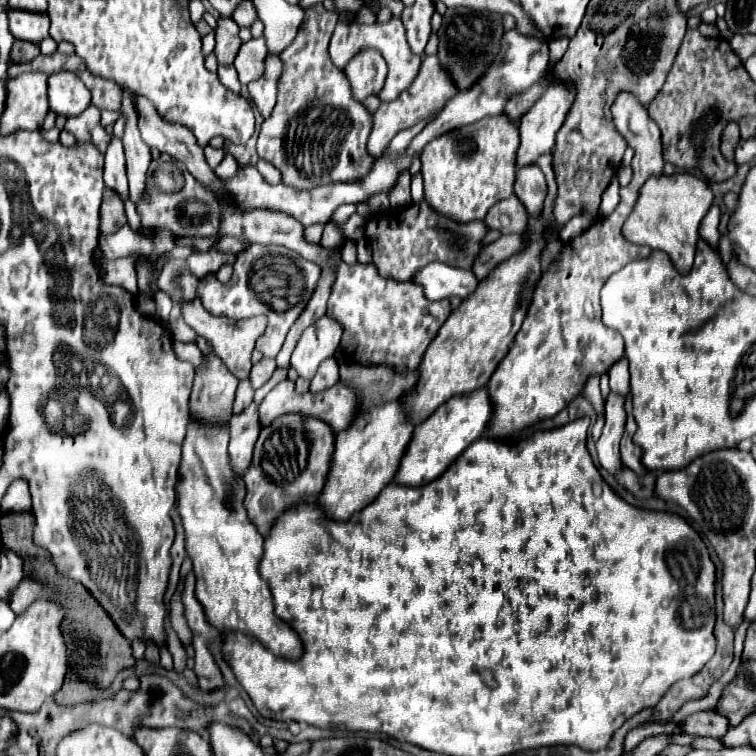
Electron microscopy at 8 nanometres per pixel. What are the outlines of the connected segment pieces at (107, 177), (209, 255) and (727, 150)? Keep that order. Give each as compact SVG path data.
M114 138L112 144L108 146L106 152L106 162L104 162L104 184L118 192L120 200L124 202L128 198L128 178L126 178L126 170L124 170L126 162L124 162L124 148L120 146L120 140Z
M210 250L210 252L196 252L188 258L188 264L192 266L192 272L200 278L206 276L208 272L216 274L224 264L234 264L236 256L230 252L220 252L220 250Z
M728 122L726 128L722 130L722 142L720 142L720 150L726 160L732 160L732 146L736 146L738 140L740 140L738 128L734 126L734 122Z

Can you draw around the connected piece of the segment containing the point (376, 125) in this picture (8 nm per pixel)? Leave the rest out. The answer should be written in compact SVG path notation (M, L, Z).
M426 56L422 66L420 66L420 72L418 76L414 78L414 82L408 86L408 90L404 90L404 94L400 94L400 98L396 98L394 102L382 102L380 108L374 112L372 116L372 132L368 136L368 154L378 158L390 144L390 140L400 132L400 130L406 130L422 120L428 120L432 118L434 114L438 114L444 104L456 96L458 90L456 86L452 86L452 82L448 82L448 74L444 74L440 70L440 64L436 62L436 56Z

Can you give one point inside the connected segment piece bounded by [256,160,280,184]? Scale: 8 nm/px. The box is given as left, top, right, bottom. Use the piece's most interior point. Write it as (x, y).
(270, 173)

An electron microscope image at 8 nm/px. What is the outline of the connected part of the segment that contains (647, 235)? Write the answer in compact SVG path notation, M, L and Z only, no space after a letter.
M692 174L650 178L640 190L636 210L632 210L628 222L624 224L624 236L634 244L666 252L674 262L674 266L678 268L678 272L688 274L692 270L696 242L700 240L698 228L702 218L708 214L712 200L714 200L712 190Z

